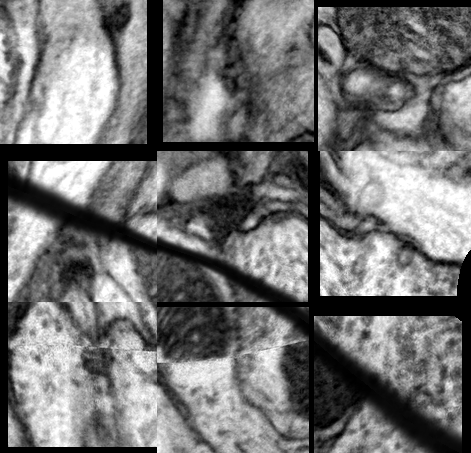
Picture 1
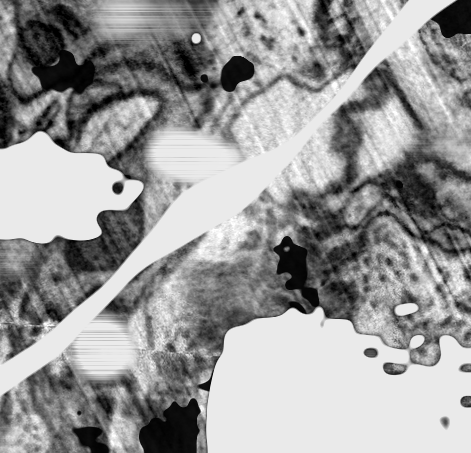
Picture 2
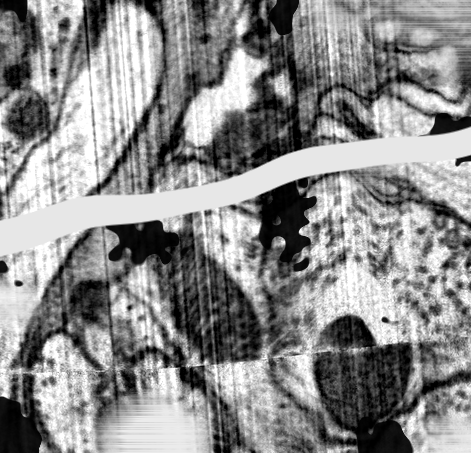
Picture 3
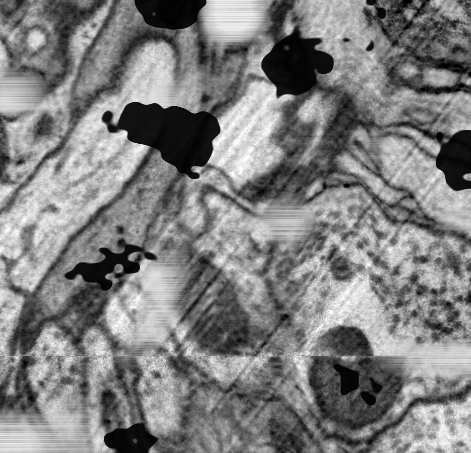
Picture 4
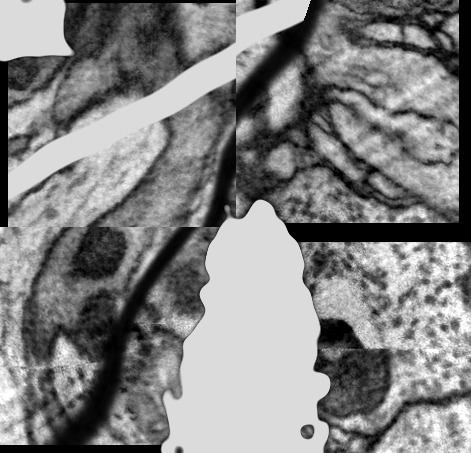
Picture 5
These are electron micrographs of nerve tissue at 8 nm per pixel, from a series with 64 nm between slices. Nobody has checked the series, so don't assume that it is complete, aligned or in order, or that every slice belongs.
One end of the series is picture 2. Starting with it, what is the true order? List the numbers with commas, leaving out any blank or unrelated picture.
2, 5, 4, 3, 1

